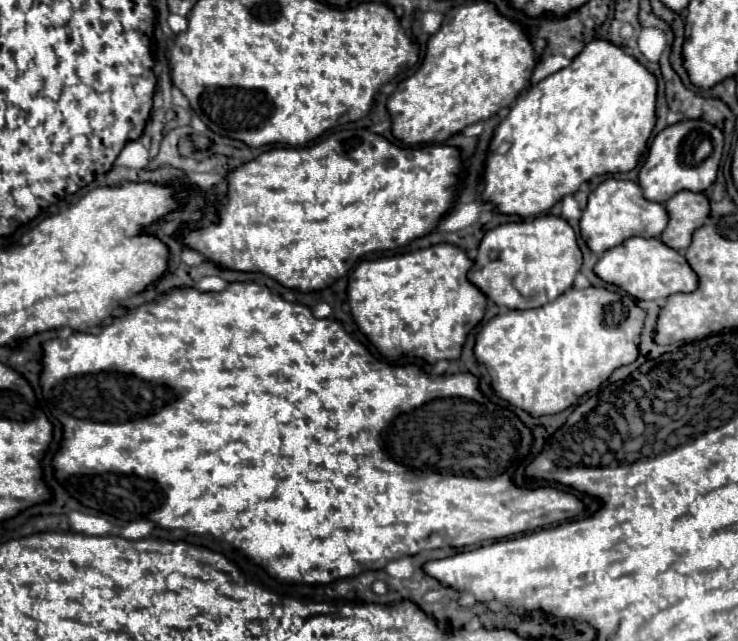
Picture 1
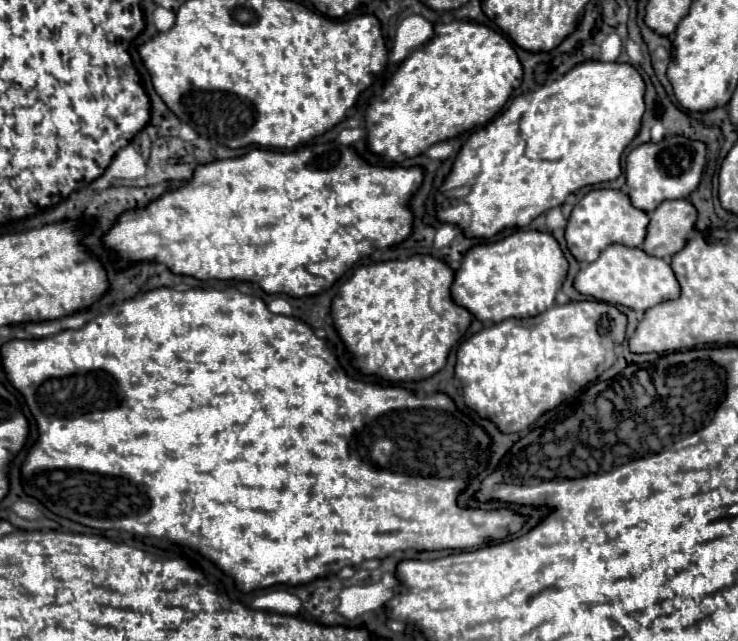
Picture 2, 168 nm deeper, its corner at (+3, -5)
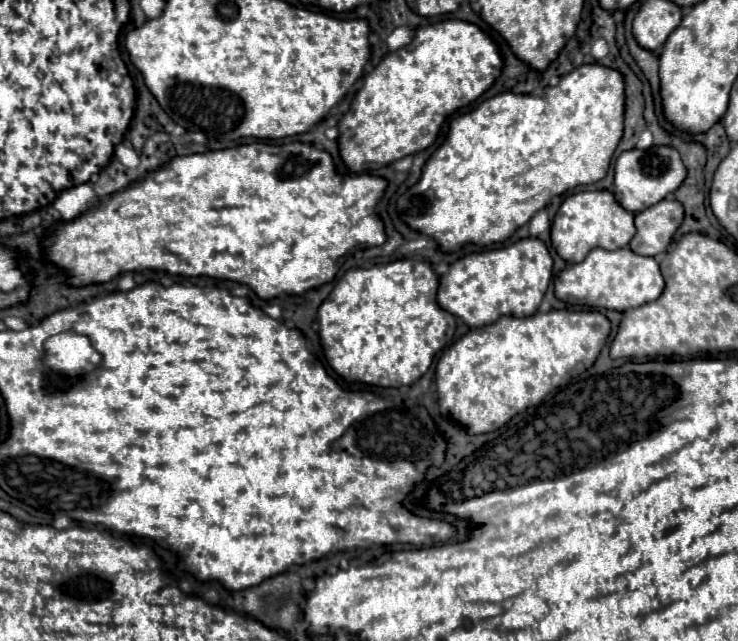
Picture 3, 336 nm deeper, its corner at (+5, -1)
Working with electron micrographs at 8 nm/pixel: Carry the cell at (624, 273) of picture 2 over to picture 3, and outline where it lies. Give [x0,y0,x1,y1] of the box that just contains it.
[553,247,665,311]

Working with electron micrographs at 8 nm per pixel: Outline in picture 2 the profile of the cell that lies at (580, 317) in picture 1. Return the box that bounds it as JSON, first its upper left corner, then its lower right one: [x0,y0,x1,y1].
[455,301,627,433]

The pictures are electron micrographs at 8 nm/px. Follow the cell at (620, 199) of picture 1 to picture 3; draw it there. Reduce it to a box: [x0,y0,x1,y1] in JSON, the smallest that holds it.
[551,191,633,263]

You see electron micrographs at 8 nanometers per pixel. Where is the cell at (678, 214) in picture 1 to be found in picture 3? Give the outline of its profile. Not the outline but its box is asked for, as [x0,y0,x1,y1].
[629,197,683,257]

